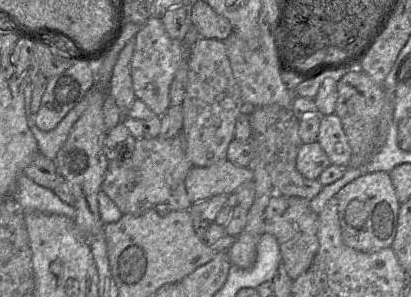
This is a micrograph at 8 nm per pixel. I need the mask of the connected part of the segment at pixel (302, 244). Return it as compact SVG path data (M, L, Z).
M290 197L288 207L281 216L265 220L265 233L277 239L281 262L293 281L308 270L319 249L318 214L311 210L308 202L299 197Z

